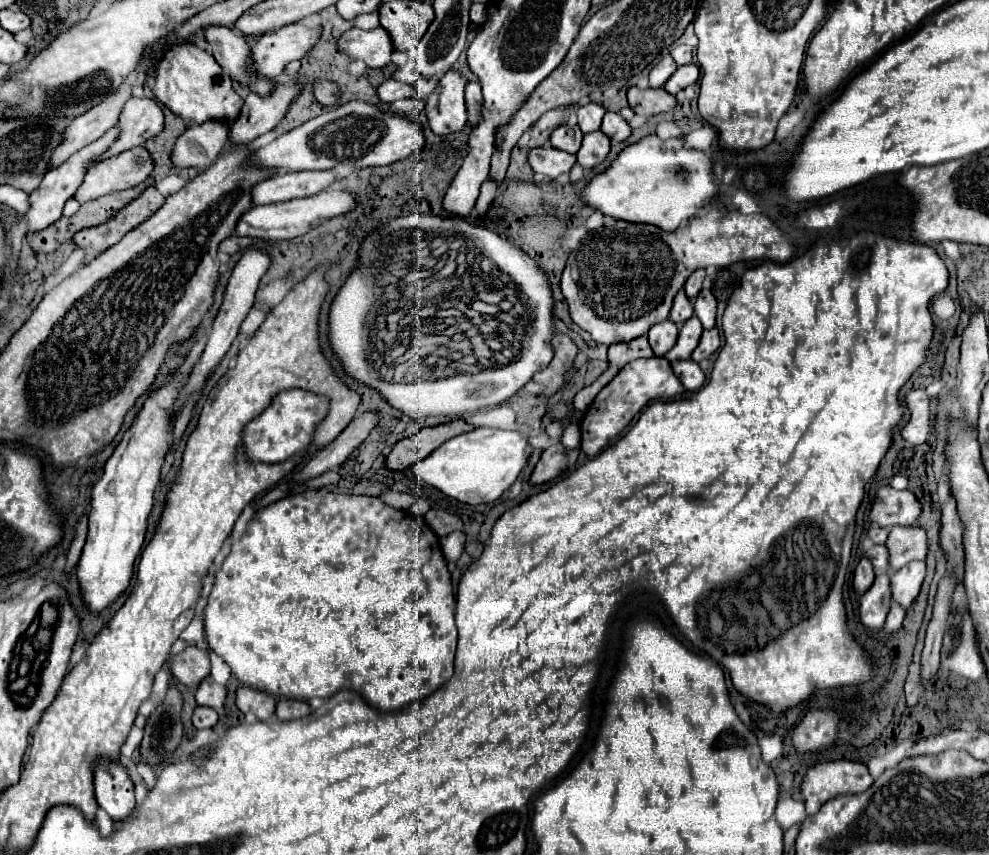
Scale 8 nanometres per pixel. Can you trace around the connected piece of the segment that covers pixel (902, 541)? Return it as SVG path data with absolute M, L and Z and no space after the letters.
M918 526L890 528L886 548L890 552L890 568L900 570L912 560L926 558L926 532Z

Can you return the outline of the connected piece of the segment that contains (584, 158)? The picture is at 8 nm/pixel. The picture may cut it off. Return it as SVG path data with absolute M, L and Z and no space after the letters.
M596 130L594 134L586 134L584 136L582 148L578 150L576 158L578 158L578 162L582 164L584 170L590 170L596 164L604 162L608 152L610 152L610 138L604 132Z

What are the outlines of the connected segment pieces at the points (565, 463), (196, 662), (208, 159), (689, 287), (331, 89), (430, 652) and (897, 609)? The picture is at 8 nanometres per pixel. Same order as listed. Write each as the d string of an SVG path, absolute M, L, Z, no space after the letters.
M554 444L554 446L546 448L540 456L540 462L536 464L536 468L532 472L530 482L532 484L544 484L548 480L558 478L570 464L576 462L578 454L580 454L580 448L578 450L568 450L562 444Z
M188 646L180 654L168 658L168 668L176 682L196 688L200 680L204 680L210 674L210 656L208 650Z
M204 122L198 126L190 126L176 140L172 162L178 168L190 166L206 168L218 158L228 138L230 138L228 122Z
M700 268L700 270L696 270L696 272L686 280L684 290L686 290L686 296L688 296L690 300L696 300L698 292L700 292L700 288L702 288L702 280L704 280L704 276L706 276L706 272Z
M316 82L314 94L316 94L316 100L318 100L320 104L328 106L328 104L334 104L334 102L338 100L340 90L338 90L338 86L336 86L334 82Z
M308 488L256 510L252 520L246 524L244 534L232 542L230 554L224 558L222 568L214 574L214 584L206 598L204 634L208 640L208 648L216 652L230 666L232 674L240 682L258 688L262 692L296 700L310 700L316 696L330 698L342 688L352 688L378 710L398 710L408 702L430 696L430 692L438 690L446 680L450 680L454 672L454 654L456 654L454 608L456 600L452 592L450 574L446 570L438 538L428 528L426 522L420 520L418 524L418 520L410 512L390 508L380 498L338 494L328 492L326 488L320 490Z
M892 604L892 606L890 606L890 612L888 612L888 616L886 616L886 622L884 622L884 628L882 628L882 630L884 630L886 634L894 634L894 632L902 626L904 614L906 614L906 610L904 610L902 606Z

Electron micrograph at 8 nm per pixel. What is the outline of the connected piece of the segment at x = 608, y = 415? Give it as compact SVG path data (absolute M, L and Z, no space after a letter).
M652 356L652 358L638 358L626 364L606 388L600 390L592 406L586 410L582 422L580 422L580 432L582 432L582 452L586 456L596 456L600 454L610 442L614 442L624 428L632 422L632 418L652 400L672 400L680 398L686 392L678 376L674 374L670 362L662 356Z

